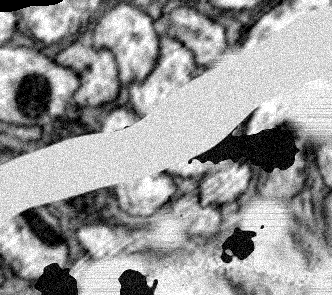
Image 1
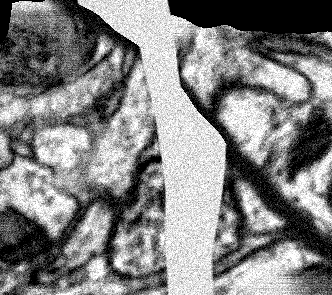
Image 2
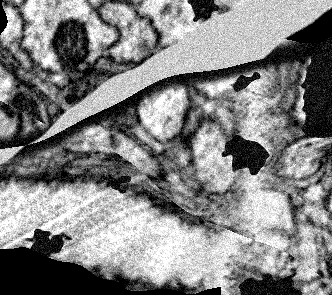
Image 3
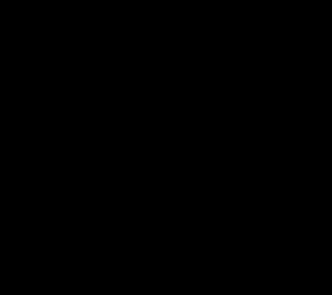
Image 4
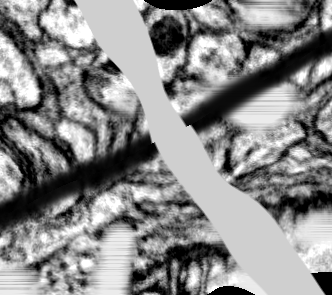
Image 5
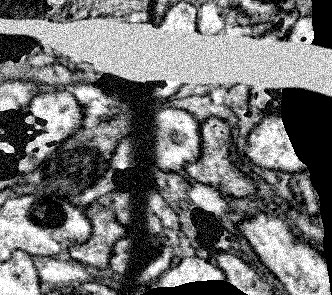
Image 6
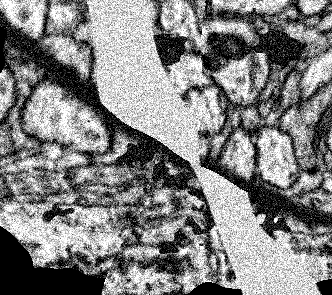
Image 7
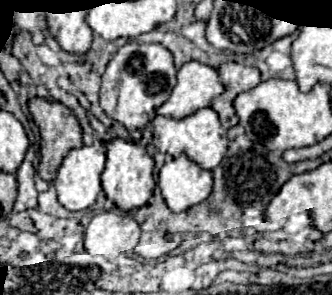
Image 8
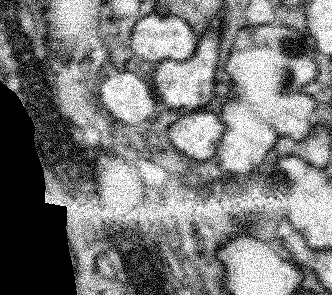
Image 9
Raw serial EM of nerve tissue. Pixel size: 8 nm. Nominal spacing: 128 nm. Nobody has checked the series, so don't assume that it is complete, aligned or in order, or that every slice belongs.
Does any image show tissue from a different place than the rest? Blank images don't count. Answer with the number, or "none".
2

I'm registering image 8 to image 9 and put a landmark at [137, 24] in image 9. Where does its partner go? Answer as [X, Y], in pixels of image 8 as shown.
[52, 197]

